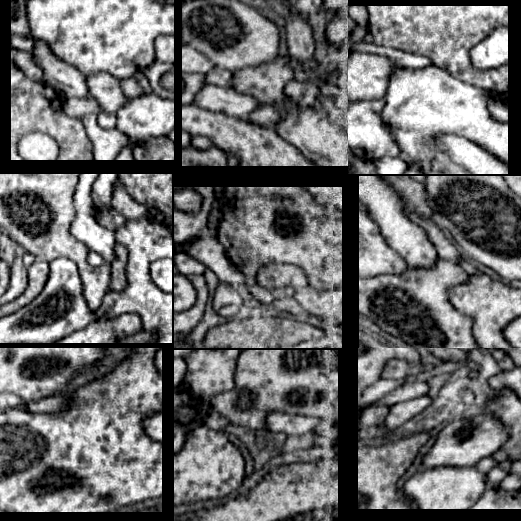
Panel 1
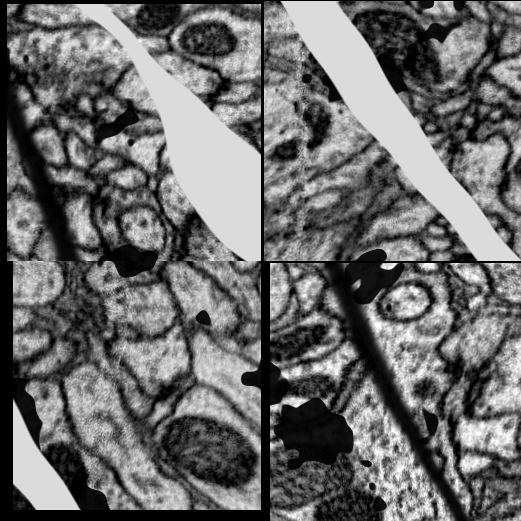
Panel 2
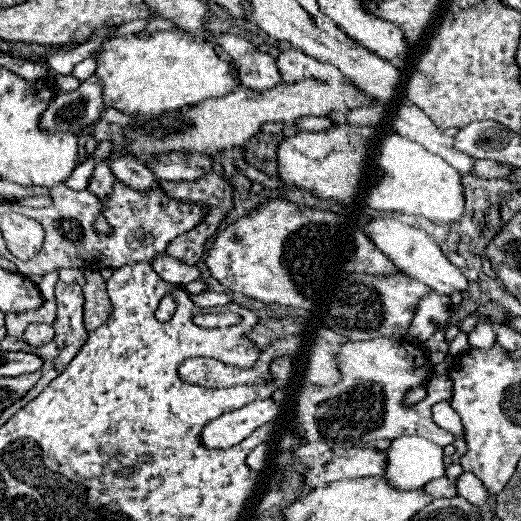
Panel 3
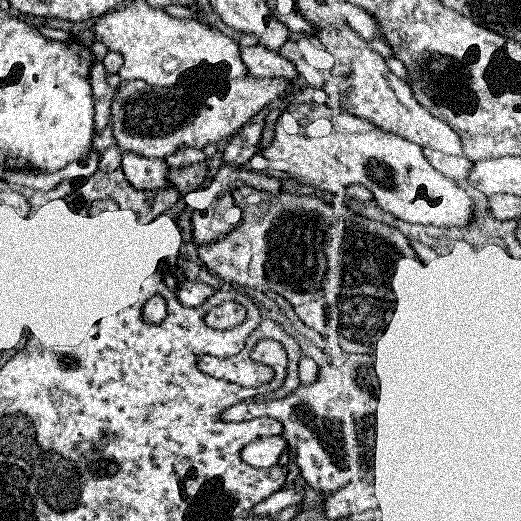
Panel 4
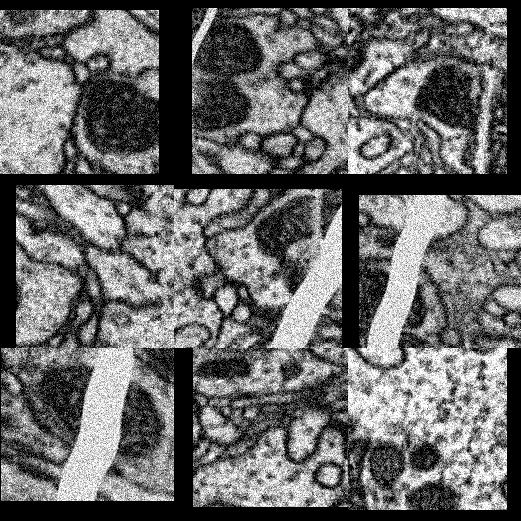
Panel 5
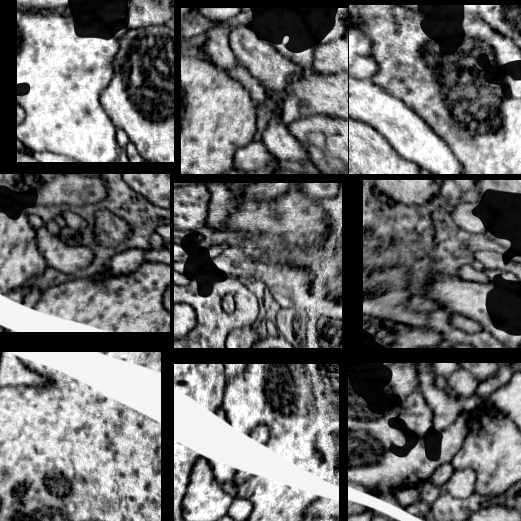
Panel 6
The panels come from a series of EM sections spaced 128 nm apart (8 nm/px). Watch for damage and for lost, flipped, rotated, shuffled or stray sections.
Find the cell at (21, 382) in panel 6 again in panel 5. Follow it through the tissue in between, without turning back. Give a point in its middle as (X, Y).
(383, 354)

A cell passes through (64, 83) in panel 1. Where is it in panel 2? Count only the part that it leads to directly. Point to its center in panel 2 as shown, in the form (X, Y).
(47, 141)

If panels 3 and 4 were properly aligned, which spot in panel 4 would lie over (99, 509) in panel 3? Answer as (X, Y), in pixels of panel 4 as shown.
(83, 489)

